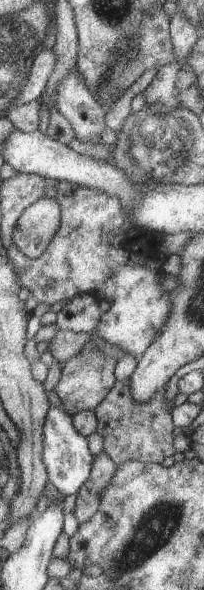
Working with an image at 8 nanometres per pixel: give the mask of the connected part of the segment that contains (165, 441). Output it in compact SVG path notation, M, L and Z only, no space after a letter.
M116 379L112 389L94 410L97 414L98 433L104 438L103 451L116 465L130 460L161 464L166 457L176 453L172 436L175 425L171 418L171 408L164 396L165 390L155 394L148 404L137 404L130 391L129 379Z

